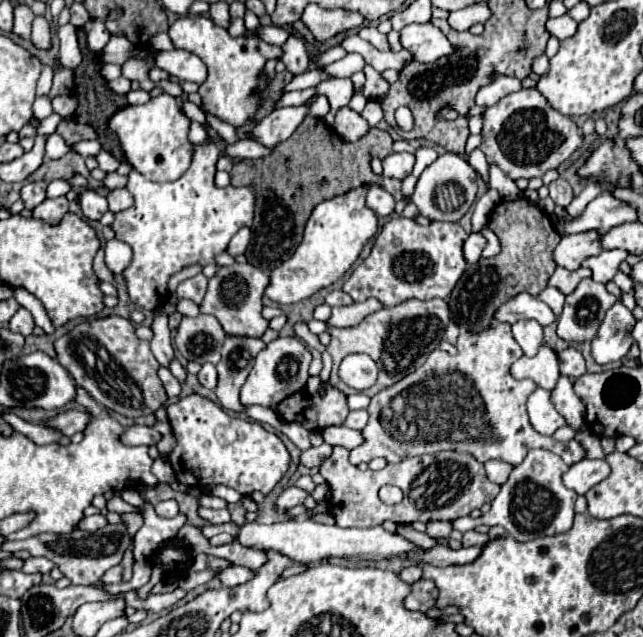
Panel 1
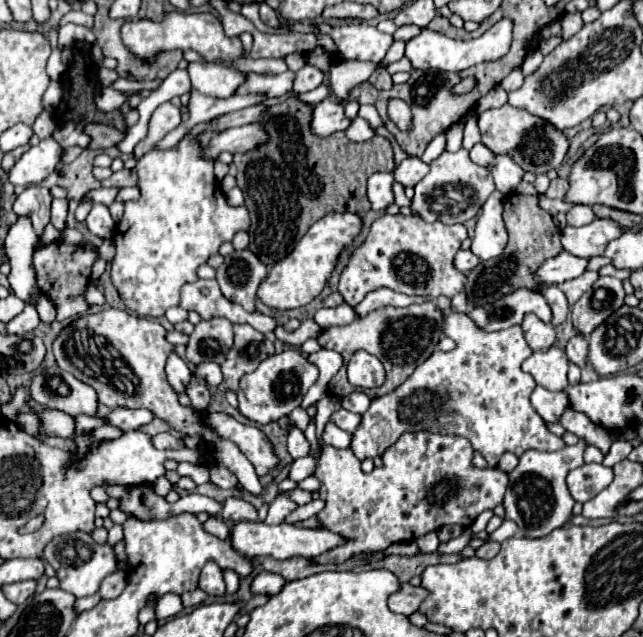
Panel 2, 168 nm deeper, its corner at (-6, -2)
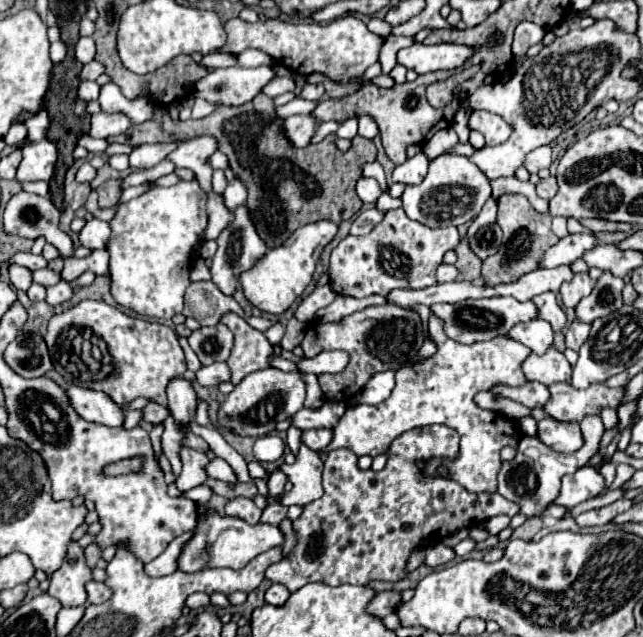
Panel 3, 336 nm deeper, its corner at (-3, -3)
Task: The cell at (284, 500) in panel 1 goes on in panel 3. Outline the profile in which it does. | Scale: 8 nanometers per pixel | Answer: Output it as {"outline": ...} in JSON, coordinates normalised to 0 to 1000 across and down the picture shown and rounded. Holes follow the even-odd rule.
{"outline":[[[425,790],[425,793],[415,793],[415,796],[409,799],[406,821],[434,824],[434,821],[437,821],[443,812],[446,812],[446,796],[440,796],[437,790]]]}

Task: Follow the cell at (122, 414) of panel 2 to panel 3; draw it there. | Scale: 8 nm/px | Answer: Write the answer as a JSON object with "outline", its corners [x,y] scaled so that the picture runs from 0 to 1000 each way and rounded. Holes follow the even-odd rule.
{"outline":[[[232,633],[226,642],[222,642],[222,658],[244,667],[244,664],[253,664],[257,655],[263,655],[263,642],[253,639],[253,636],[244,636],[244,633]]]}

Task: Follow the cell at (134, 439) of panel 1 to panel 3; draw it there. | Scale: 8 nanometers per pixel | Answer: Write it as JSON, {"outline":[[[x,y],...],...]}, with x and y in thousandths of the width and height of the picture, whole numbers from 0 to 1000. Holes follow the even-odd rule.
{"outline":[[[285,702],[281,705],[281,724],[288,739],[275,749],[272,760],[278,765],[278,771],[291,771],[300,768],[306,761],[316,761],[322,755],[322,739],[319,733],[325,730],[325,717],[319,711],[309,711],[303,705]]]}

